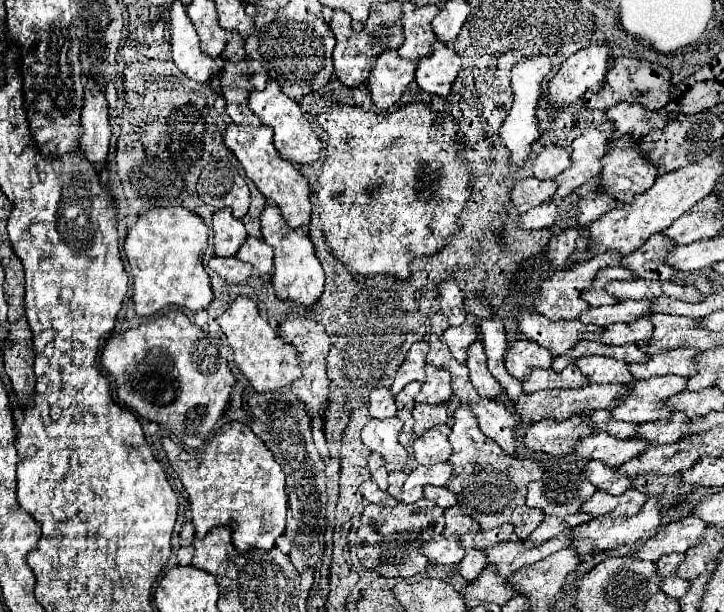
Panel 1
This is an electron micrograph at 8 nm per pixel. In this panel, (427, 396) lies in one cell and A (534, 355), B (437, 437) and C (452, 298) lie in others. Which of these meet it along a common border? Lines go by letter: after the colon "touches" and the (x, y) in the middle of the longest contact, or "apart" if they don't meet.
A: apart
B: apart
C: apart

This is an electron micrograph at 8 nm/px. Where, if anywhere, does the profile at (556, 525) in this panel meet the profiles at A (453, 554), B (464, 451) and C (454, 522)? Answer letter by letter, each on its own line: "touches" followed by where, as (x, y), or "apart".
A: apart
B: touches (535, 528)
C: apart

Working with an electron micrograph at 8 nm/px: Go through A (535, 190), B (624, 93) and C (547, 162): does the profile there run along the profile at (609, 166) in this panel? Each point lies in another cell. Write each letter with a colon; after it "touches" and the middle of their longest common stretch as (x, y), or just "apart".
A: apart
B: apart
C: apart

